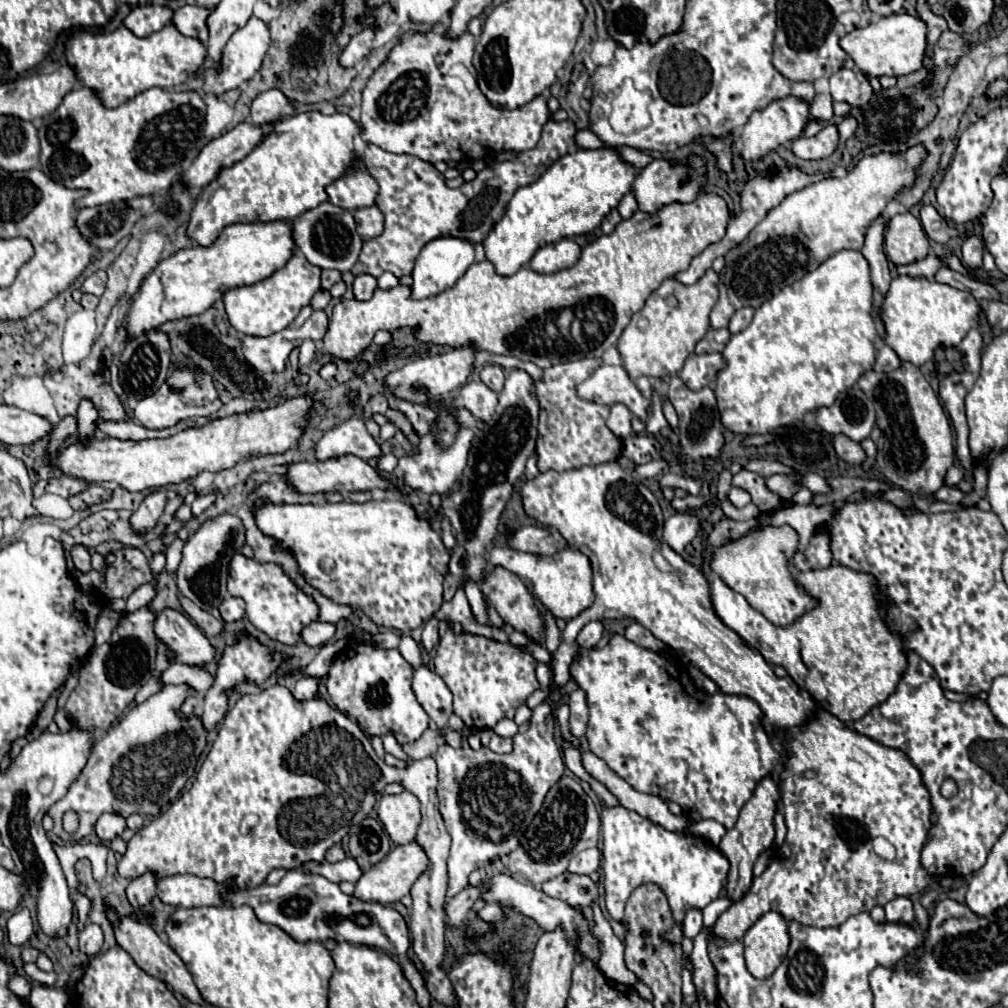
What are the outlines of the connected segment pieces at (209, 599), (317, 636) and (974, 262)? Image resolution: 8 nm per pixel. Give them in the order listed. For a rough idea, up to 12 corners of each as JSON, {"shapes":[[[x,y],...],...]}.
{"shapes":[[[237,516],[209,518],[189,536],[177,568],[185,598],[203,610],[227,596]],[[317,620],[303,630],[305,644],[323,646],[335,636],[335,624]],[[963,242],[963,264],[973,272],[983,268],[983,242]]]}

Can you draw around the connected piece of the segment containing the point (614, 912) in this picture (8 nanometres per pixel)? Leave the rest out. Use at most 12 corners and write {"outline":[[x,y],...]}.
{"outline":[[601,800],[605,904],[625,924],[633,888],[657,884],[681,944],[689,908],[727,884],[727,860]]}

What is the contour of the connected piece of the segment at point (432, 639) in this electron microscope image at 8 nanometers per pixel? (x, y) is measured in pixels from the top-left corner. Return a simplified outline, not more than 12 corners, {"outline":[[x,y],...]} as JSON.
{"outline":[[431,618],[423,628],[421,644],[431,652],[439,644],[437,620]]}

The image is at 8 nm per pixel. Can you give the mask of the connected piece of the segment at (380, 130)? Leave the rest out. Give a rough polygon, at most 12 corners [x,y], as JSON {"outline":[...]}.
{"outline":[[409,32],[361,136],[425,162],[535,148],[543,96],[491,106],[469,32]]}

